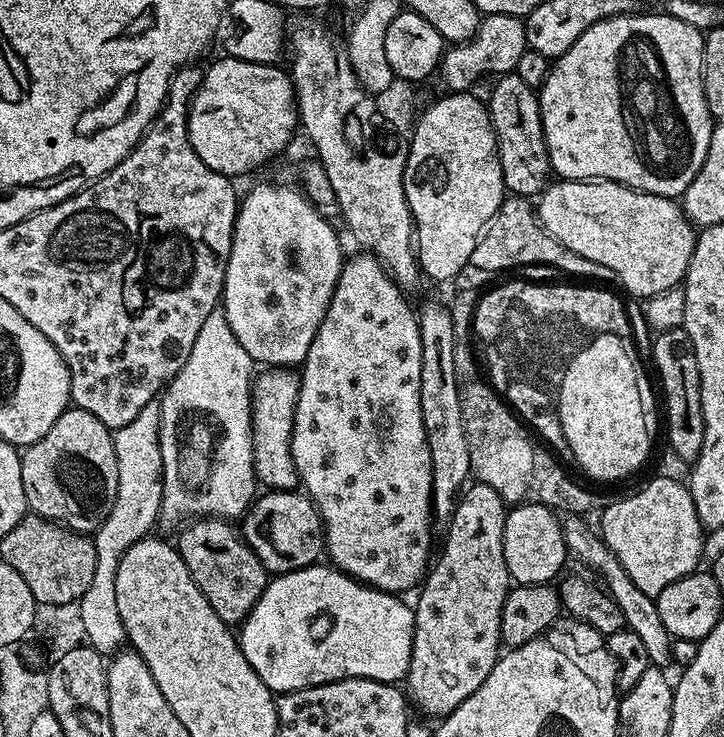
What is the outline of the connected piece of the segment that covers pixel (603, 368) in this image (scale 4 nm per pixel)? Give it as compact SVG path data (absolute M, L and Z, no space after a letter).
M596 340L596 344L572 364L567 378L562 378L558 403L559 409L564 411L562 430L572 451L571 459L580 463L586 475L596 480L620 480L643 466L652 448L652 388L648 383L632 372L632 360L624 356L624 348L620 348L616 340Z

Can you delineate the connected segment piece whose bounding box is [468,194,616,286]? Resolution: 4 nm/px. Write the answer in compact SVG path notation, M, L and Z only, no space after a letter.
M509 195L500 204L500 209L482 226L478 234L478 242L474 242L474 254L468 259L470 264L478 266L479 269L501 274L507 268L524 268L527 264L549 264L560 272L569 272L572 276L584 282L595 282L604 286L616 280L614 270L602 266L598 262L590 262L590 258L582 258L571 252L562 242L555 240L553 236L540 225L540 217L531 199Z

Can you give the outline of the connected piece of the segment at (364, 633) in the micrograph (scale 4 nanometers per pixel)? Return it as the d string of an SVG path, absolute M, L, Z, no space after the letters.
M317 562L293 572L281 572L268 581L262 598L239 625L240 649L254 666L254 674L266 682L274 694L283 694L329 684L335 680L366 678L383 684L396 684L408 674L416 614L411 603L403 604L399 595L372 588L341 572L328 562Z

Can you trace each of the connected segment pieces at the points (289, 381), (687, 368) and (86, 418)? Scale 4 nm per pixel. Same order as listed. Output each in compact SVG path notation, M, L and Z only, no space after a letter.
M268 366L251 383L253 470L265 489L293 491L300 484L292 457L294 410L300 393L300 372L291 367Z
M683 327L655 333L652 344L652 360L664 387L664 404L668 407L668 444L680 460L691 462L702 450L702 398L698 394L698 362L694 358L694 346Z
M75 406L64 409L64 413L38 438L38 442L23 449L20 465L22 466L22 486L26 494L29 509L43 520L54 520L81 534L94 534L106 522L110 510L114 510L114 498L118 494L118 458L112 441L114 432L94 414Z

